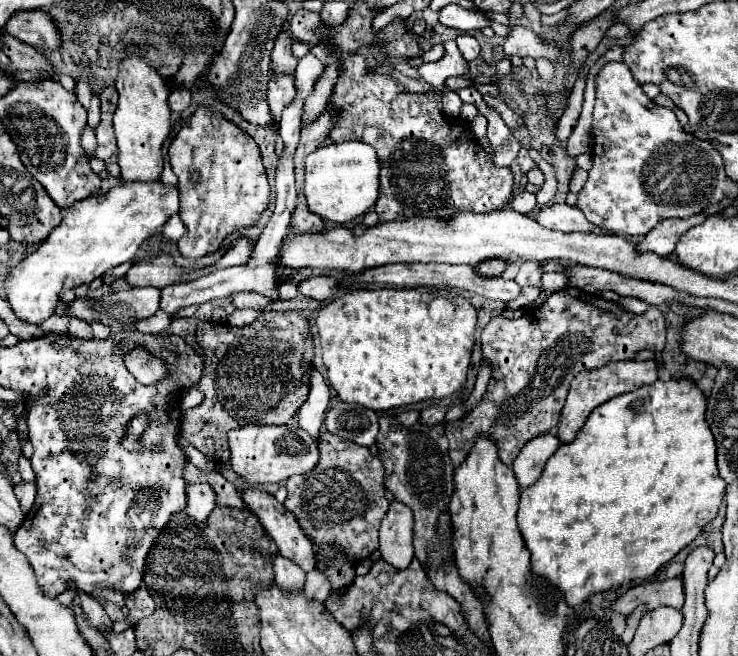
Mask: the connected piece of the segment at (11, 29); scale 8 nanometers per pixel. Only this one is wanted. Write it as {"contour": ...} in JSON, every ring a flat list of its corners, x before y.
{"contour":[[19,11,7,23,7,33,35,49,57,51,61,45,59,29,45,11]]}

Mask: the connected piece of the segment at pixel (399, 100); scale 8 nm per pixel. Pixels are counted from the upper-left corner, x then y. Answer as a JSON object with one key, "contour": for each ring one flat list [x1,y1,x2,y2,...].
{"contour":[[349,55,341,63,341,73,331,95,331,117,335,121,329,131,329,139,341,141,363,141,377,151,381,163,379,177,379,199,373,211,379,215,379,223,403,221,411,217,439,217,451,219,455,213,491,213,507,205,511,189,515,185,515,175,511,169,503,169,491,163,485,147,477,141,471,131,471,121,459,117,459,121,449,119,443,113,443,103,439,93,409,93,391,75,373,71,365,57]]}

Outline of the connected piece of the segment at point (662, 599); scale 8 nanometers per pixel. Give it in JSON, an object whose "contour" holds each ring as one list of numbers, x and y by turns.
{"contour":[[679,577,667,579,667,581,647,581,643,585,631,587,627,593,617,597,611,603,613,613,621,613,623,617,629,617,639,605,643,605,643,613,649,613,657,607,683,607,683,581]]}

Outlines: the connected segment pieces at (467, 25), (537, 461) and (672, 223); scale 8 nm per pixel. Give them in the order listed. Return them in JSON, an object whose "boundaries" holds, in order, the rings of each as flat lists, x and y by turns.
{"boundaries":[[[447,5,441,13,439,13,439,23,445,25,445,27,451,27,451,29,457,29,461,33,467,33,467,31,473,31,473,29,481,29,481,27,493,27,495,33,499,35,507,35,509,29,497,25,497,23,489,23,487,17,479,11,469,11,469,9,463,9,461,5]],[[551,433,543,437,531,439,519,453,519,457,513,463,513,473,517,477,519,489,531,487,543,473,543,467,547,459,559,449,559,439]],[[699,213,695,217,689,217,689,219,667,219,667,221,661,221,659,225,655,225,655,229,651,229,651,233,647,233,639,243,637,243,637,251,639,253,645,253,645,251,651,251,651,253,657,253,659,257,669,257,679,241,679,237,683,233,687,233,691,227,699,225,705,221,707,215]]]}

